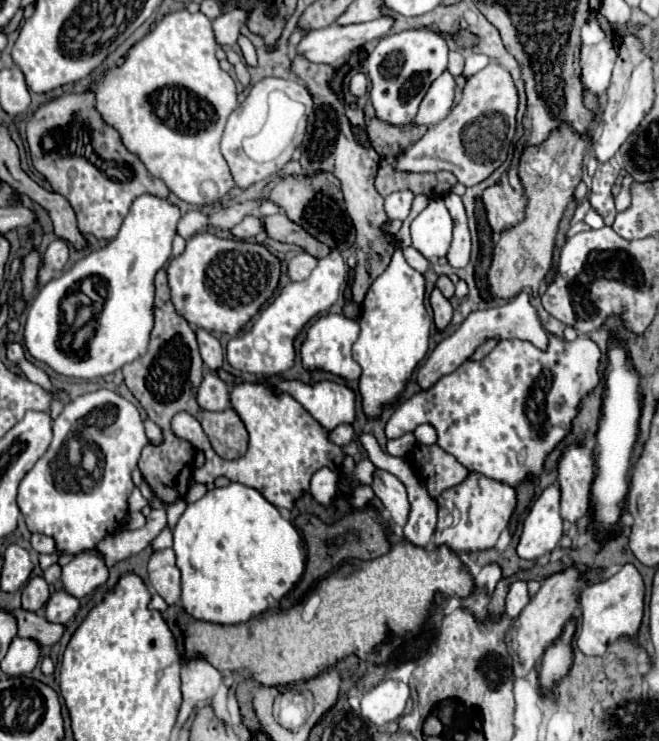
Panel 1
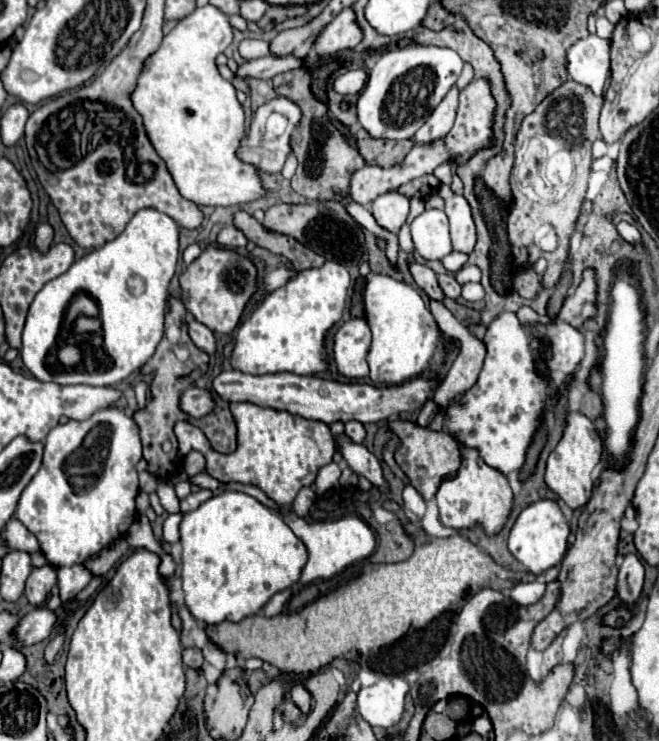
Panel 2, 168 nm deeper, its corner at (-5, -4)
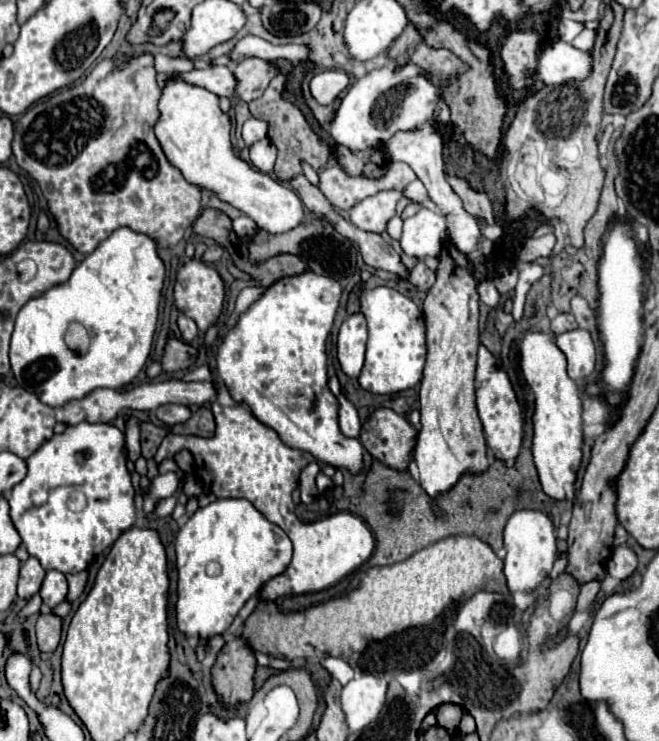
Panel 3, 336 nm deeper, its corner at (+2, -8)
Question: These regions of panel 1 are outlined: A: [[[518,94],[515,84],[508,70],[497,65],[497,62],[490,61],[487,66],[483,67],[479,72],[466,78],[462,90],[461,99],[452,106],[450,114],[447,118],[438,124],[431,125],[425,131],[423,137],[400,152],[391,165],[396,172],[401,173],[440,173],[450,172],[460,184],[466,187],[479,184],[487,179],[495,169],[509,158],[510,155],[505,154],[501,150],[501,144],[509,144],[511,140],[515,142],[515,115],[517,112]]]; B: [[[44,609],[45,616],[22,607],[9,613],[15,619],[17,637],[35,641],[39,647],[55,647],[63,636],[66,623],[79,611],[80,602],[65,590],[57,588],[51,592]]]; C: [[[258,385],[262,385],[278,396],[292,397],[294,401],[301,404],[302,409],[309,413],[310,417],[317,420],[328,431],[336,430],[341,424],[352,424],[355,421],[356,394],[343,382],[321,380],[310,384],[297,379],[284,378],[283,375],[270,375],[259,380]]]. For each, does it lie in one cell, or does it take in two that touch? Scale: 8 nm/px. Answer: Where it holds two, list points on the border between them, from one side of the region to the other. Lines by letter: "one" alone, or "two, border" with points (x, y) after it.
A: one
B: two, border (44, 616), (47, 621), (64, 626)
C: one

